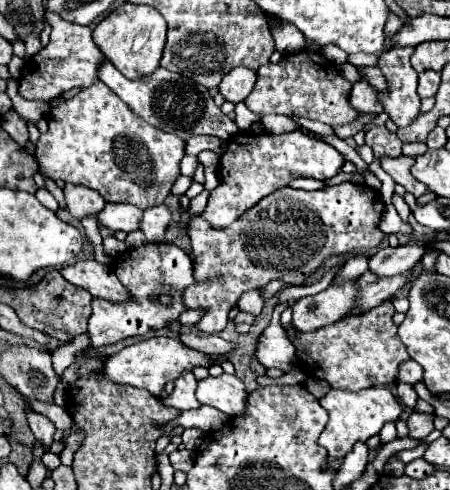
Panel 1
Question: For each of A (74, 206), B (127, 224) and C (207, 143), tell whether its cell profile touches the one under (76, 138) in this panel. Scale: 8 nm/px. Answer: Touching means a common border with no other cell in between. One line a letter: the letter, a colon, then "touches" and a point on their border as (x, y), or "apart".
A: touches (89, 188)
B: touches (127, 203)
C: touches (185, 147)

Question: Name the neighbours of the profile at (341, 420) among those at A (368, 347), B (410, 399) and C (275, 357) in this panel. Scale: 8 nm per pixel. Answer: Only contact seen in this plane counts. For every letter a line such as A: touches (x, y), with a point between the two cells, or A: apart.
A: touches (359, 390)
B: touches (398, 399)
C: apart

